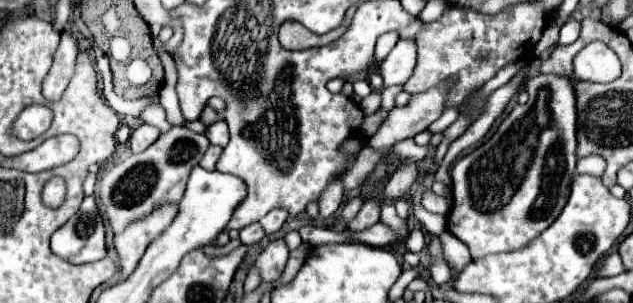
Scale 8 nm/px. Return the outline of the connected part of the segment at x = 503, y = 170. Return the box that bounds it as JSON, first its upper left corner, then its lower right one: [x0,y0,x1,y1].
[447,75,575,259]

